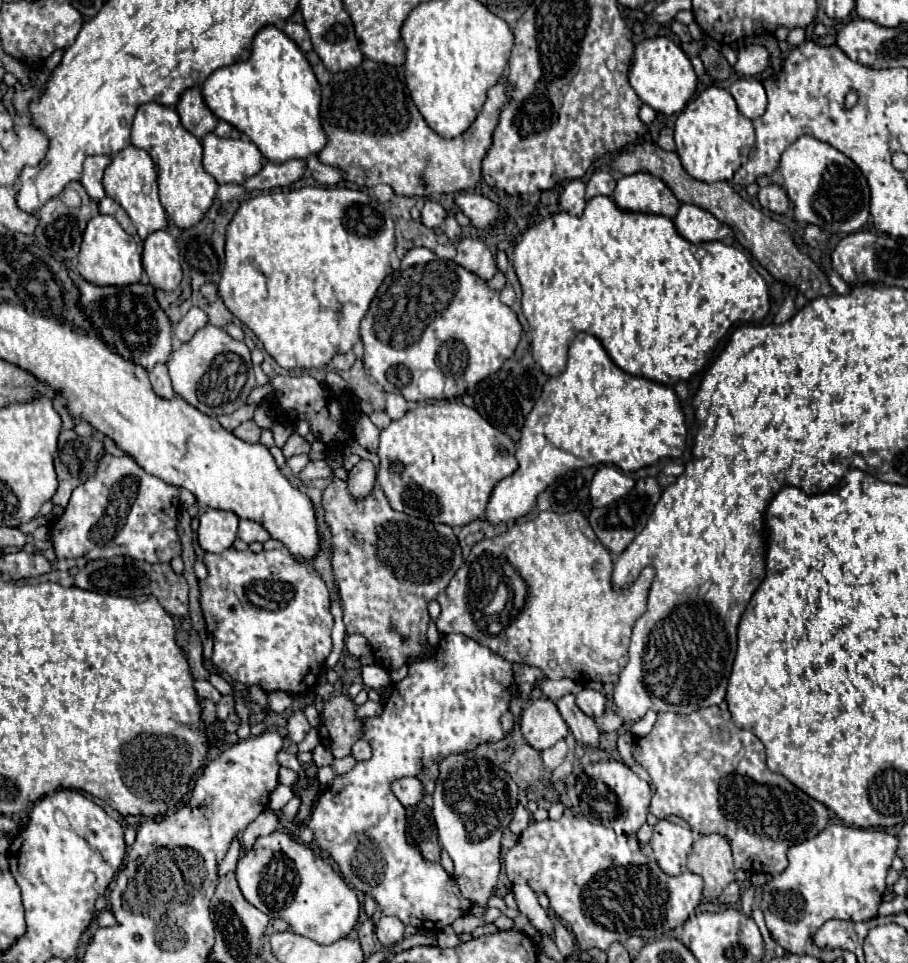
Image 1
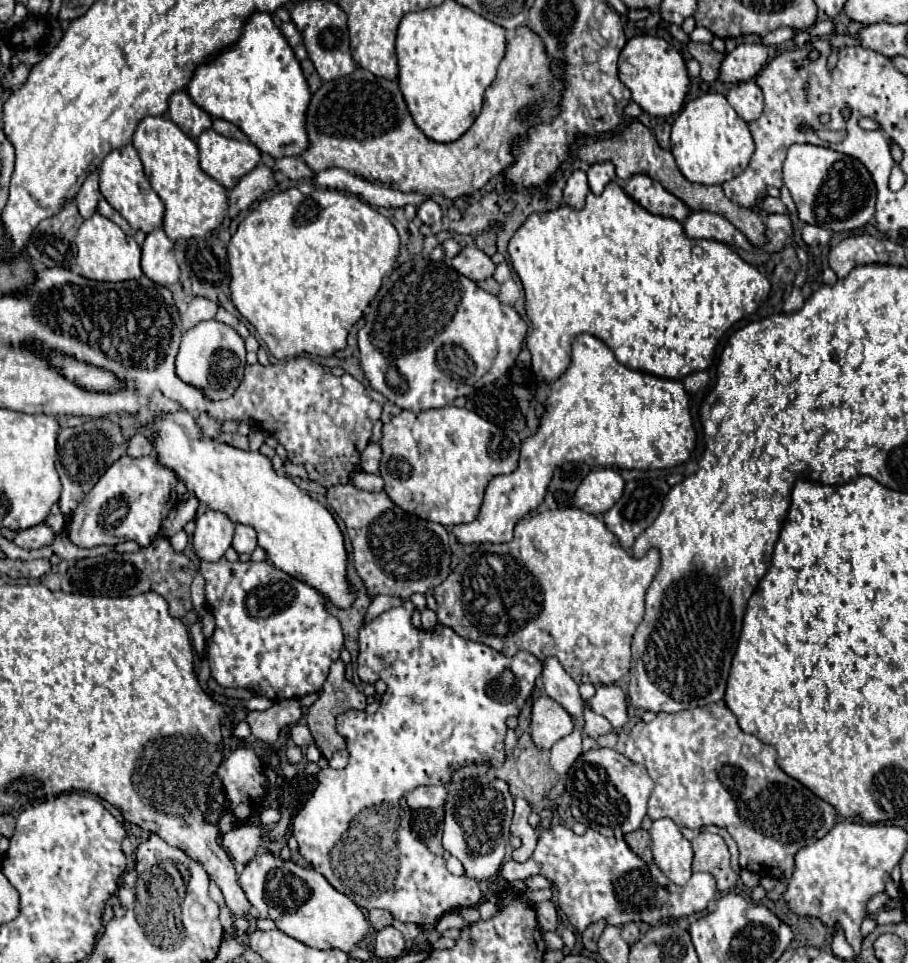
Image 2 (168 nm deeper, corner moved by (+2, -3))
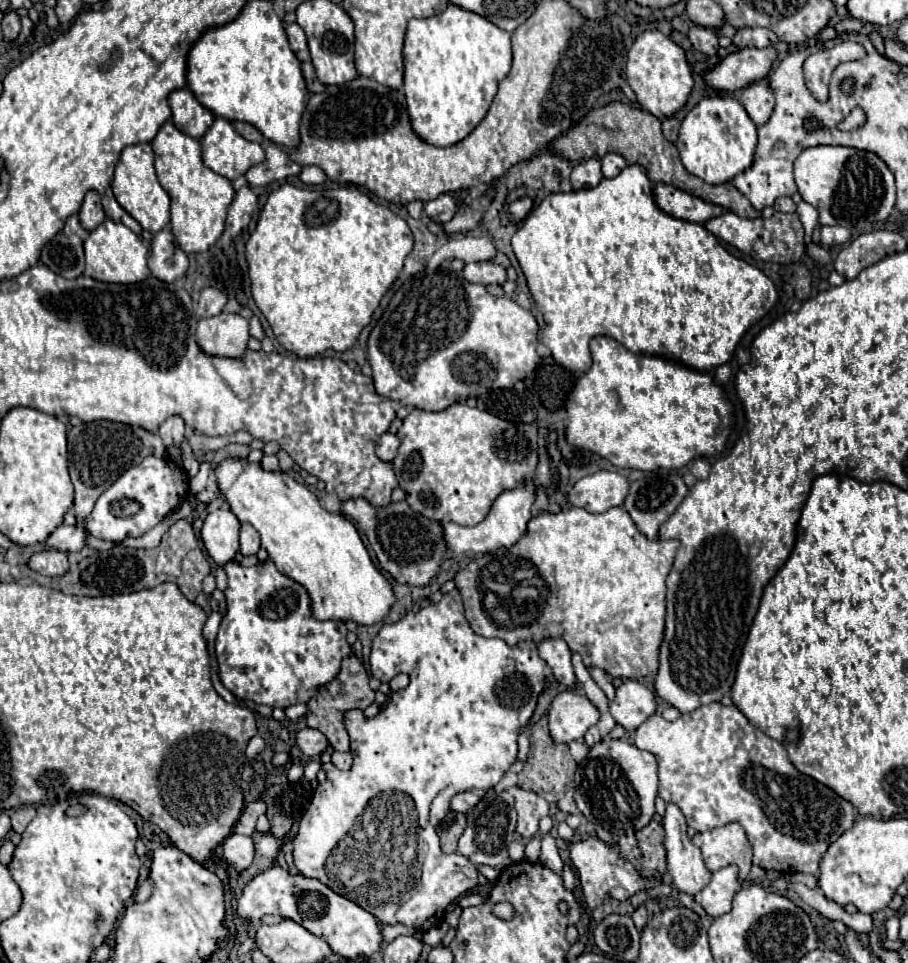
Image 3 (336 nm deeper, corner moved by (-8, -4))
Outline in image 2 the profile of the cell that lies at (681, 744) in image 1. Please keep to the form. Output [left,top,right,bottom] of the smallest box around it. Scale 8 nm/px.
[625,703,837,879]

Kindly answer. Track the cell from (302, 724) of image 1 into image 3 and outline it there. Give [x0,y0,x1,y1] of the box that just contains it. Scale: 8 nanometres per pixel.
[295,728,329,760]

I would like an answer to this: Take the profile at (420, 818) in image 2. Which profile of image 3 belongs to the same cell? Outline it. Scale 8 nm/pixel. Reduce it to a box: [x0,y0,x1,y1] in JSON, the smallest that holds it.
[439,812,465,852]

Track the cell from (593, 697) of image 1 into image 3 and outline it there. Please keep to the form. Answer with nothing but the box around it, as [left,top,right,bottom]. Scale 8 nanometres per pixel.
[609,680,657,732]

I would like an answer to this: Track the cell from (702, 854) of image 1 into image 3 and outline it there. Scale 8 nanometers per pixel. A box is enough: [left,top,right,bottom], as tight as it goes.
[691,822,751,882]

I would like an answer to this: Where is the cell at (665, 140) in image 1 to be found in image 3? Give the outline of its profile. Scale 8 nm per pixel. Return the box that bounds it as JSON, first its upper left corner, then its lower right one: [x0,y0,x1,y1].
[663,118,679,142]

